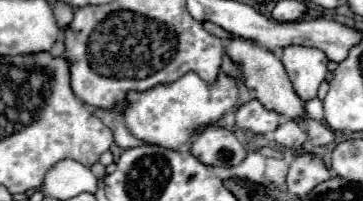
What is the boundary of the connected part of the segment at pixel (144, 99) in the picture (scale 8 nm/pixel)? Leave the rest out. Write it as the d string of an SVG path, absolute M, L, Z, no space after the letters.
M189 72L173 84L157 86L147 92L131 92L127 96L127 108L123 110L123 120L127 122L131 134L147 144L159 144L165 148L177 148L185 144L193 130L217 122L225 112L237 110L239 90L243 84L235 82L227 74L219 74L215 84L205 84L197 74Z

